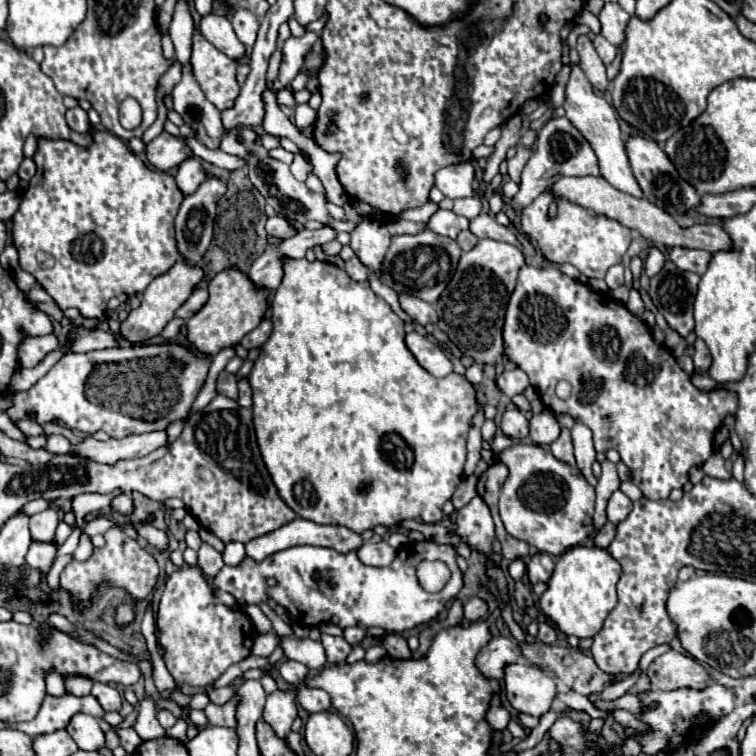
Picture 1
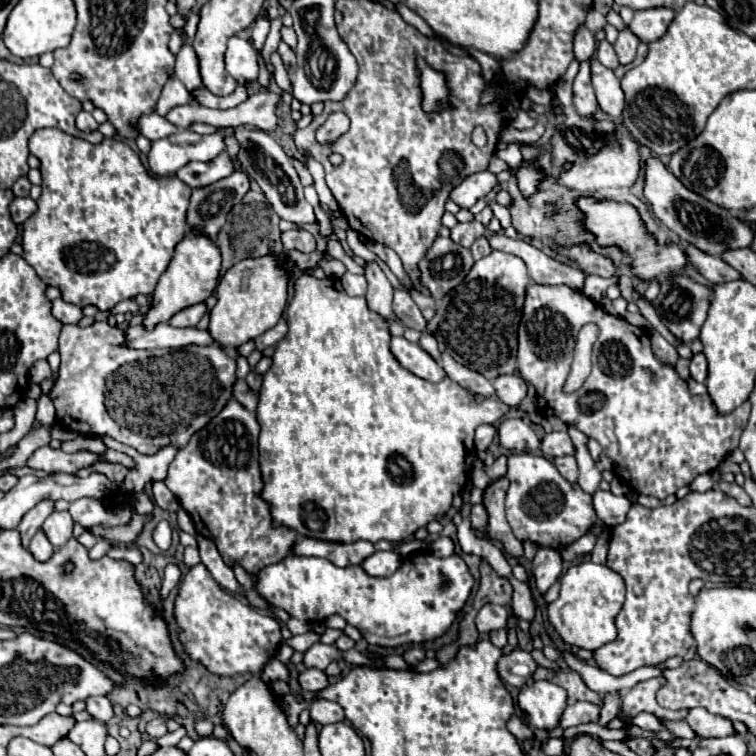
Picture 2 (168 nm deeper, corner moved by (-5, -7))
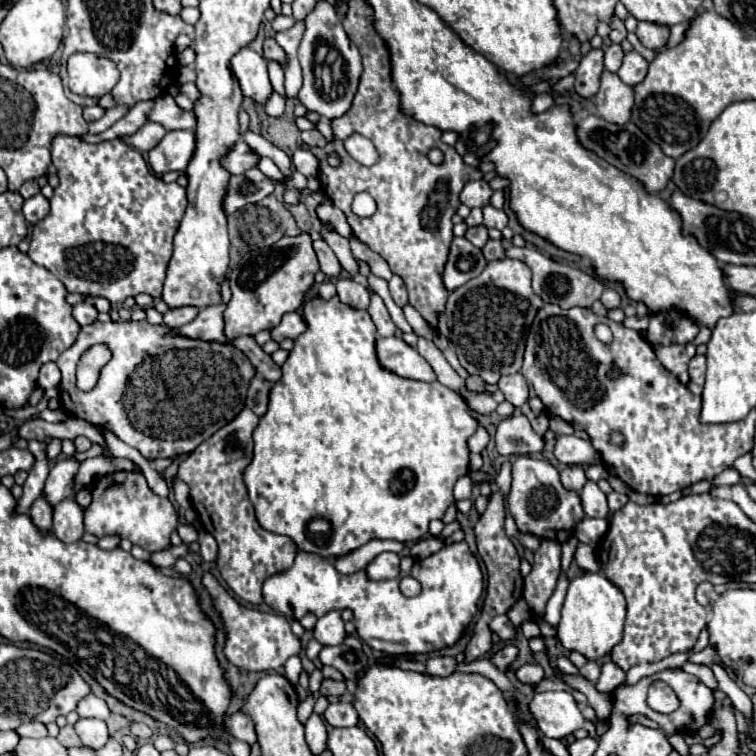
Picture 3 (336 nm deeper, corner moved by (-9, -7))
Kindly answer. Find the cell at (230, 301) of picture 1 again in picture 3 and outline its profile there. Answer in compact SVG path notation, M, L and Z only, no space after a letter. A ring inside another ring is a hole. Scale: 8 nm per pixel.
M300 233L296 237L284 235L272 247L254 249L242 255L240 263L228 273L232 299L224 311L226 339L234 339L238 335L256 335L262 329L274 329L282 321L284 313L296 311L304 303L304 297L318 271L320 265L308 233Z

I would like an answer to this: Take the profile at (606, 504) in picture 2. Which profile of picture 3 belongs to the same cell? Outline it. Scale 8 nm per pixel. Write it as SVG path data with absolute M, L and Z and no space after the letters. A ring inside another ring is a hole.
M586 481L586 487L582 487L582 491L578 495L582 499L582 509L584 509L586 517L606 519L610 515L606 495L600 491L600 487L594 481Z

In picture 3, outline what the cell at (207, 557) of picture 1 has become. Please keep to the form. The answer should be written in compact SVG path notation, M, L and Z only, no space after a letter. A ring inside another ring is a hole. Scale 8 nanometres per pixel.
M200 531L198 543L200 543L200 555L204 557L204 561L214 561L214 559L216 559L216 553L218 553L216 539L214 539L210 533Z

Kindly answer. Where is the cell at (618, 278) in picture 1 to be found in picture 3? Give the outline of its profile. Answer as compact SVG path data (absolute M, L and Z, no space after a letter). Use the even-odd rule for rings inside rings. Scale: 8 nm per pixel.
M606 289L604 293L602 293L602 305L606 307L606 309L614 309L614 307L618 307L620 305L620 295L614 291L614 289Z

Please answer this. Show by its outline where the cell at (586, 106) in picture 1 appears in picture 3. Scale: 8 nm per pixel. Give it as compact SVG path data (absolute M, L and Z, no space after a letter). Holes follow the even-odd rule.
M592 49L588 55L582 57L580 67L576 71L574 89L580 97L592 97L596 95L600 87L600 75L604 71L604 51Z

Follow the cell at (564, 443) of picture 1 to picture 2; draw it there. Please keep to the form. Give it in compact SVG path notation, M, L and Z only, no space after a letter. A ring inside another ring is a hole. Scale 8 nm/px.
M574 455L556 457L554 465L558 467L558 471L560 471L560 475L564 479L568 479L570 483L576 483L576 479L578 479L578 465L576 465L576 457Z

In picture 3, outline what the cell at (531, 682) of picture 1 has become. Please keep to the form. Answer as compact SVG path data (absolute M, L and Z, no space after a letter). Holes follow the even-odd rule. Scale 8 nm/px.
M546 691L536 693L530 701L530 713L534 715L536 727L554 739L570 737L576 729L586 729L590 737L599 739L596 727L582 717L574 697L568 691Z

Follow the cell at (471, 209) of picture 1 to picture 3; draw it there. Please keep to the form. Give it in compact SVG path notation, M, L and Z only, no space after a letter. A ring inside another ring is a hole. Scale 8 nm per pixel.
M486 205L484 207L484 225L490 229L490 227L496 227L496 229L504 229L508 223L508 217L502 209L494 209L492 205Z

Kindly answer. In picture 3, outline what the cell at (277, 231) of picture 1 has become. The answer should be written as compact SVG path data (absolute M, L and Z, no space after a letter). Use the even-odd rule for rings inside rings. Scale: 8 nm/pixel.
M314 241L314 251L316 251L316 255L318 255L318 261L320 261L320 269L322 269L322 273L328 275L330 279L338 277L340 271L342 271L342 267L340 267L336 255L332 253L332 249L328 247L328 243L326 243L326 241Z

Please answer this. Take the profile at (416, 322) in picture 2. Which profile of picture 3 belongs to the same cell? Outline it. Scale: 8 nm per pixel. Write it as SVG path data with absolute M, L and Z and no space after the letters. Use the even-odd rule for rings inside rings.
M392 275L392 279L388 281L388 289L390 289L390 295L392 295L392 299L394 299L394 303L398 307L404 307L408 303L408 295L406 295L404 281L398 275Z

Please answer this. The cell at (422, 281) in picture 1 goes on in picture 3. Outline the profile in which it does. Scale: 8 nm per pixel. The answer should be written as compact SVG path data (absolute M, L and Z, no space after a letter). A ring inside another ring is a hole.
M454 237L450 247L450 257L444 269L444 285L448 291L458 289L460 285L468 283L470 279L478 277L484 267L486 259L478 247L474 247L466 237Z

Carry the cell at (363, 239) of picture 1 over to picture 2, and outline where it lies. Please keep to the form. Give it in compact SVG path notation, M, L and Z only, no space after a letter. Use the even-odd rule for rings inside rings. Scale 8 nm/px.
M366 261L366 281L368 281L368 293L366 301L368 307L376 313L380 313L384 319L392 317L392 297L394 297L394 287L390 285L388 277L380 269L376 261Z

